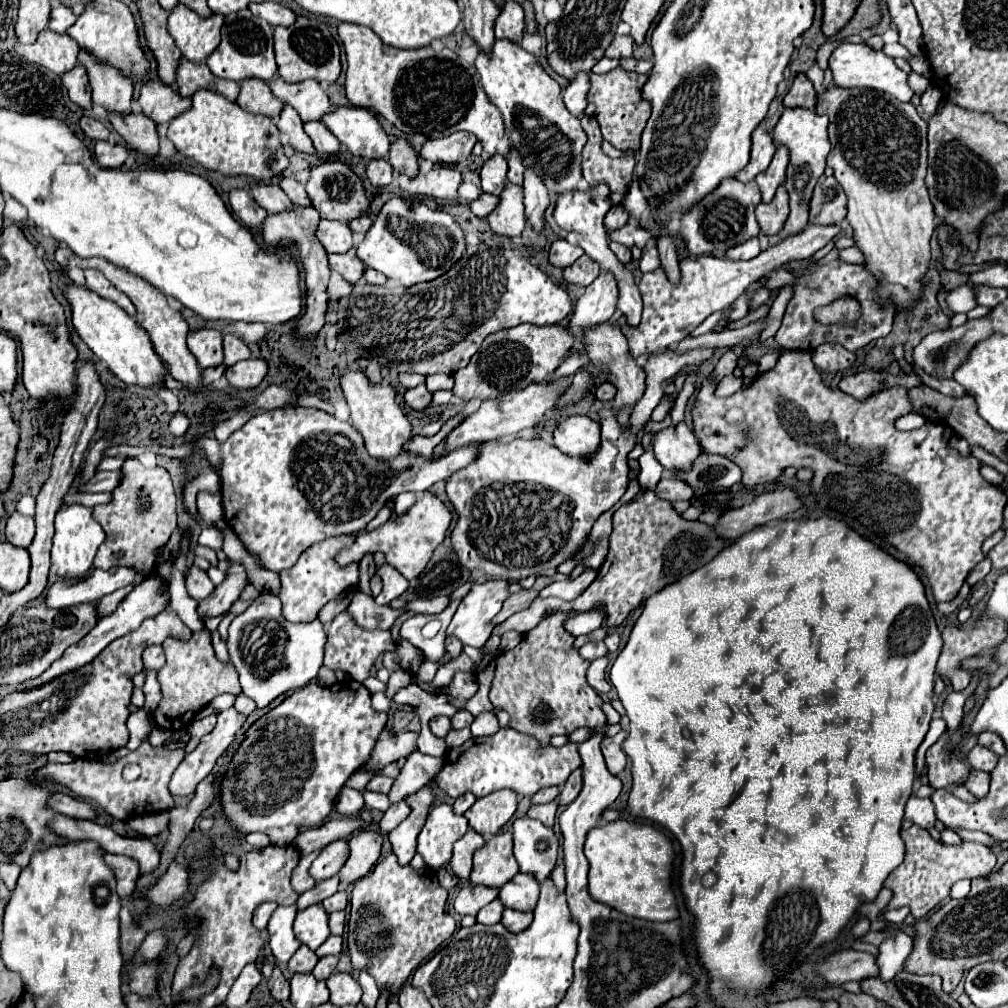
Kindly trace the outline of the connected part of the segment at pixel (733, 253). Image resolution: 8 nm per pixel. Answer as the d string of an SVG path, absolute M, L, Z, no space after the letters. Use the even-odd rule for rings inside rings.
M750 239L748 243L742 243L740 247L732 247L726 251L726 259L752 259L760 253L760 245L758 239Z

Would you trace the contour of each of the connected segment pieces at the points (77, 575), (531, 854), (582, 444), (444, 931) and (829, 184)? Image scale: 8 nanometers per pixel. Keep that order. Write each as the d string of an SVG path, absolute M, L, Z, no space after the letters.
M62 505L56 515L56 533L52 545L52 565L62 579L84 579L92 567L94 555L104 541L100 523L92 519L92 509L82 505Z
M522 817L512 823L514 833L514 857L522 873L532 873L538 881L544 881L558 857L558 837L552 829L540 821Z
M568 417L554 431L556 447L570 457L592 457L600 447L600 423L590 417Z
M396 855L384 857L376 867L354 883L352 897L350 897L350 919L348 919L348 955L352 959L352 967L356 971L368 971L380 991L388 991L392 997L406 985L408 977L416 967L424 963L456 929L452 915L446 913L446 899L448 891L440 887L436 871L430 867L412 869L410 865L402 867L396 861Z
M822 175L814 187L808 219L812 225L840 225L846 217L846 195L834 177Z

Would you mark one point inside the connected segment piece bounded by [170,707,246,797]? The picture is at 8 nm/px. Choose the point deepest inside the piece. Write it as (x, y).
(196, 765)

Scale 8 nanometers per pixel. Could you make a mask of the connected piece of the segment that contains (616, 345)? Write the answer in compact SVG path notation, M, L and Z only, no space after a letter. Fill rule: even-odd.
M612 321L608 323L602 323L600 327L592 327L588 329L588 333L584 333L584 341L586 341L586 353L588 353L588 359L604 373L608 373L608 379L610 383L616 385L618 389L618 395L614 399L614 409L616 409L616 419L622 427L628 427L630 425L630 415L632 415L632 409L634 405L638 403L638 399L644 395L646 391L646 373L644 369L628 355L628 349L626 349L626 341L624 341L624 335L620 331L620 327L614 327Z

